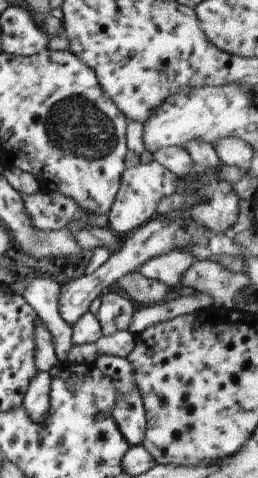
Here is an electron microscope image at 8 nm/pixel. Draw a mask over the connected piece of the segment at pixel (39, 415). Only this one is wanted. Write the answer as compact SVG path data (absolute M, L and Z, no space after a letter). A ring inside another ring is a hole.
M37 371L25 393L23 407L35 423L45 423L49 417L50 377L49 372Z

